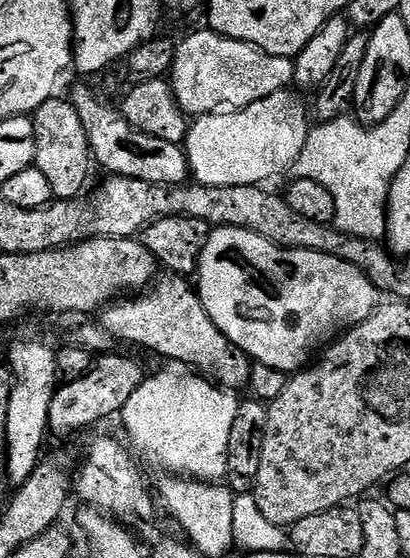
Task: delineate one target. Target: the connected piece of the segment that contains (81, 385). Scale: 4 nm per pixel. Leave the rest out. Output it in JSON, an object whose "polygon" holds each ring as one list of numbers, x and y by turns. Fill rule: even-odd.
{"polygon":[[114,352,98,357,86,374,66,381,58,387,50,404,48,429,52,432,73,432,113,414,118,415,132,394,145,379,140,364]]}

